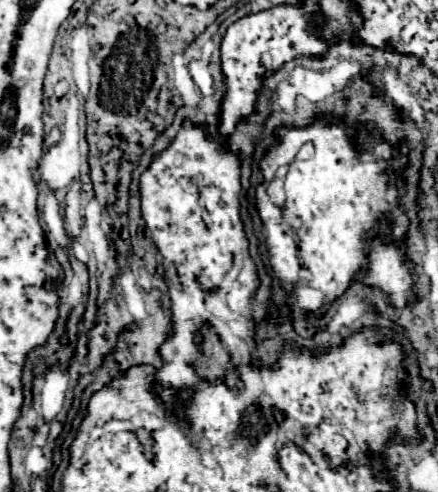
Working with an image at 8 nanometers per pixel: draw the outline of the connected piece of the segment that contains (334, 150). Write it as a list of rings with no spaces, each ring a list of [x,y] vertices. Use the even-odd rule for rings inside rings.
[[[329,123],[309,125],[303,129],[279,129],[279,143],[271,147],[269,155],[261,161],[261,169],[277,163],[289,163],[289,171],[285,175],[287,201],[283,211],[271,203],[263,185],[257,187],[257,209],[265,223],[273,271],[281,279],[283,287],[291,291],[301,279],[299,269],[309,269],[309,285],[325,293],[325,303],[319,309],[321,313],[325,313],[329,303],[349,287],[351,277],[363,267],[369,269],[365,283],[381,287],[395,307],[403,307],[403,303],[413,295],[411,265],[403,263],[403,251],[385,247],[379,239],[375,239],[367,251],[363,241],[363,235],[377,223],[379,215],[391,215],[395,221],[393,235],[405,237],[407,217],[397,205],[387,203],[383,197],[389,181],[385,169],[405,167],[405,143],[399,143],[399,149],[401,151],[397,151],[395,157],[395,149],[385,141],[379,141],[373,153],[353,151],[353,143],[347,137],[347,127],[341,123]],[[305,143],[313,143],[315,155],[309,161],[295,161]]]

